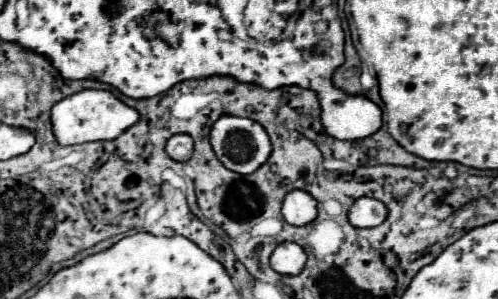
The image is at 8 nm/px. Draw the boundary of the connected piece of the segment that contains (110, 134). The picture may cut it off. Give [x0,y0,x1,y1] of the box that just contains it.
[51,90,139,146]

